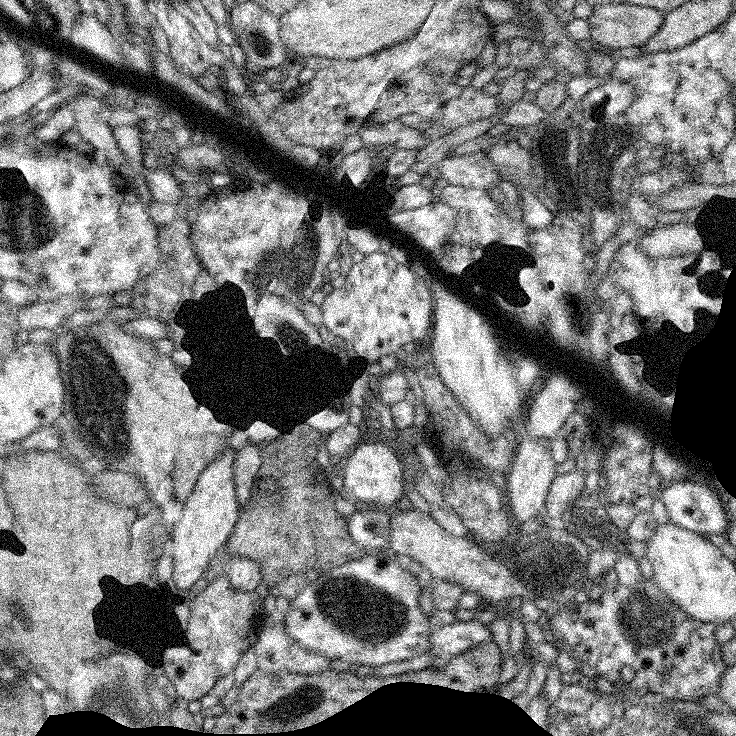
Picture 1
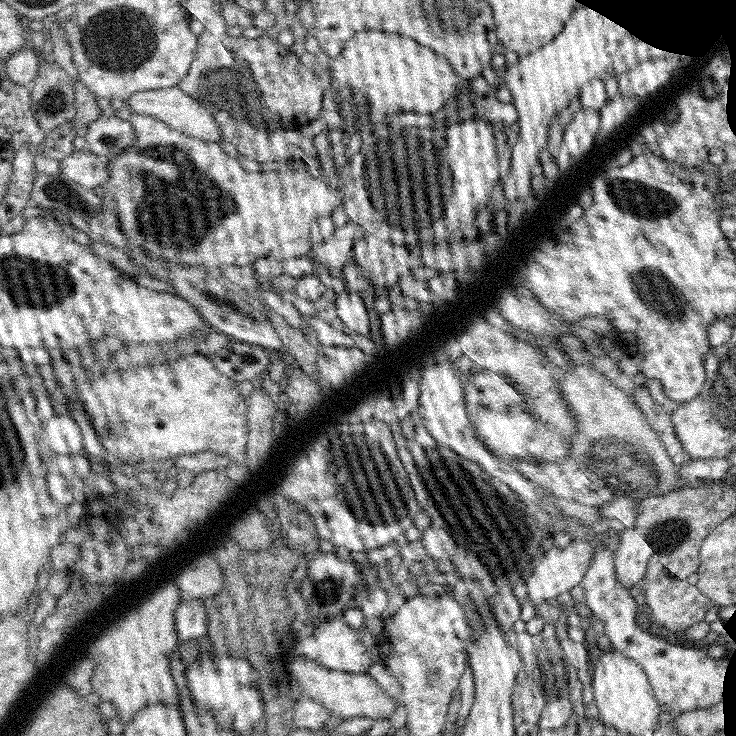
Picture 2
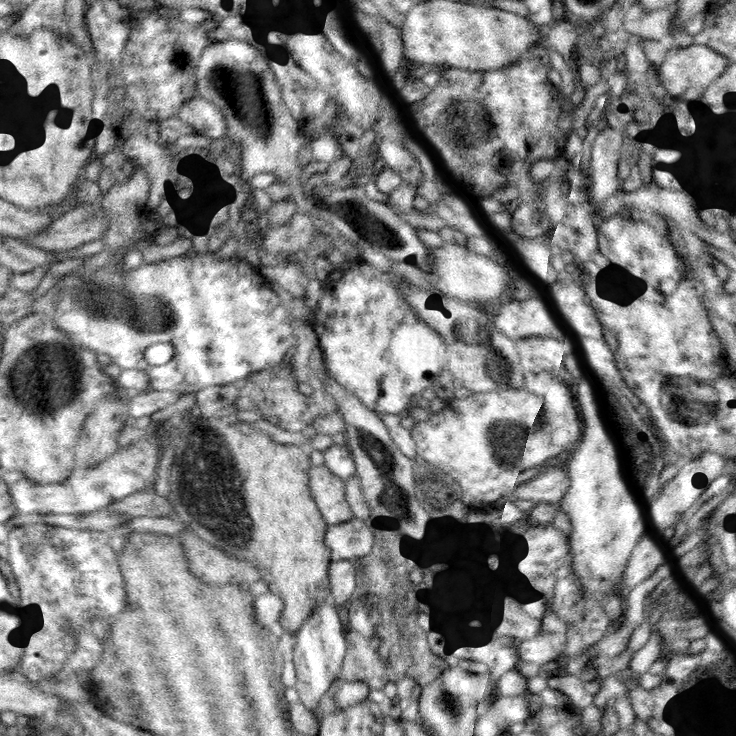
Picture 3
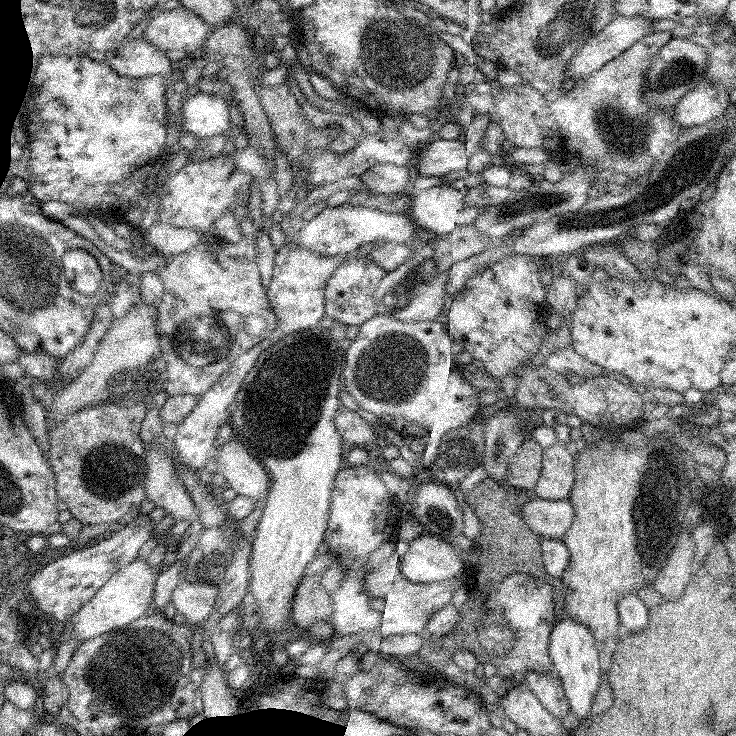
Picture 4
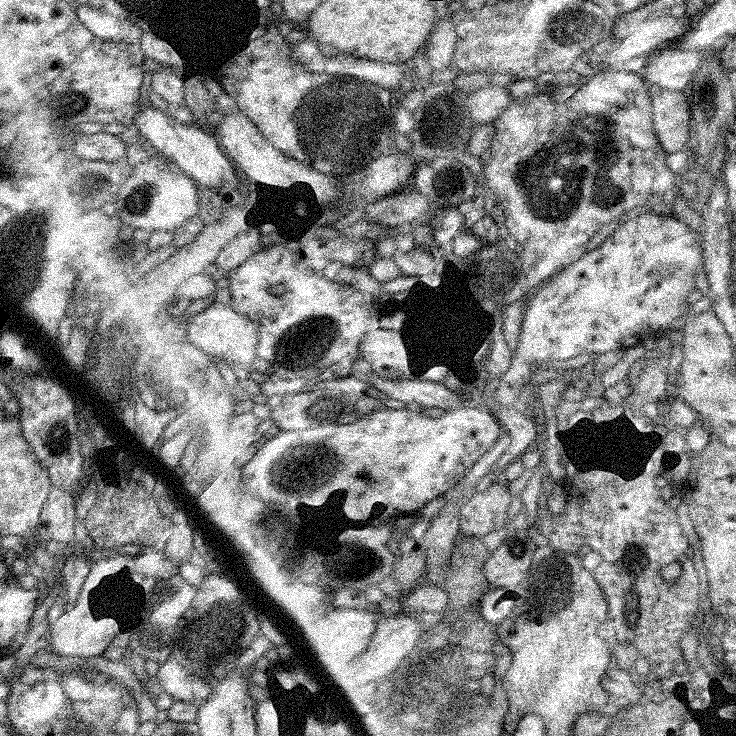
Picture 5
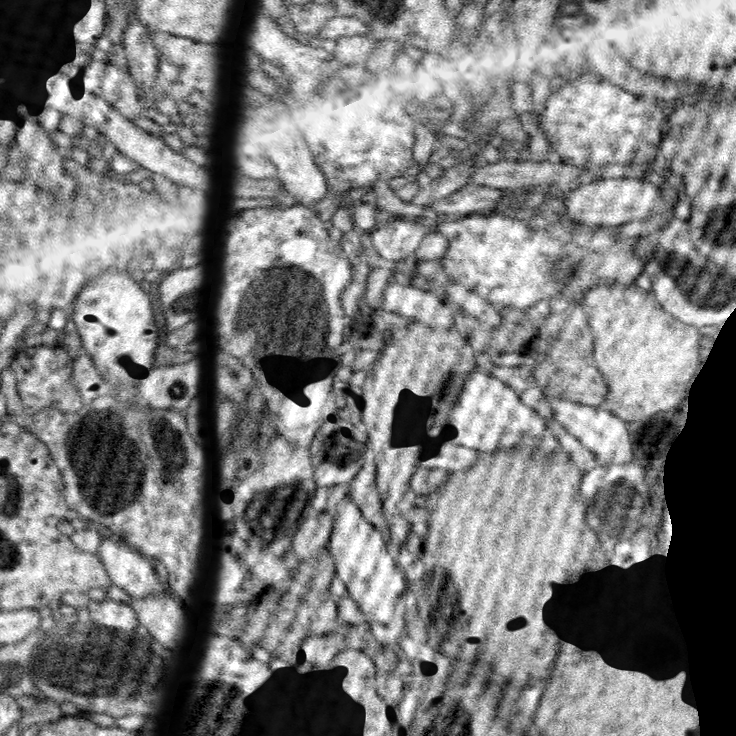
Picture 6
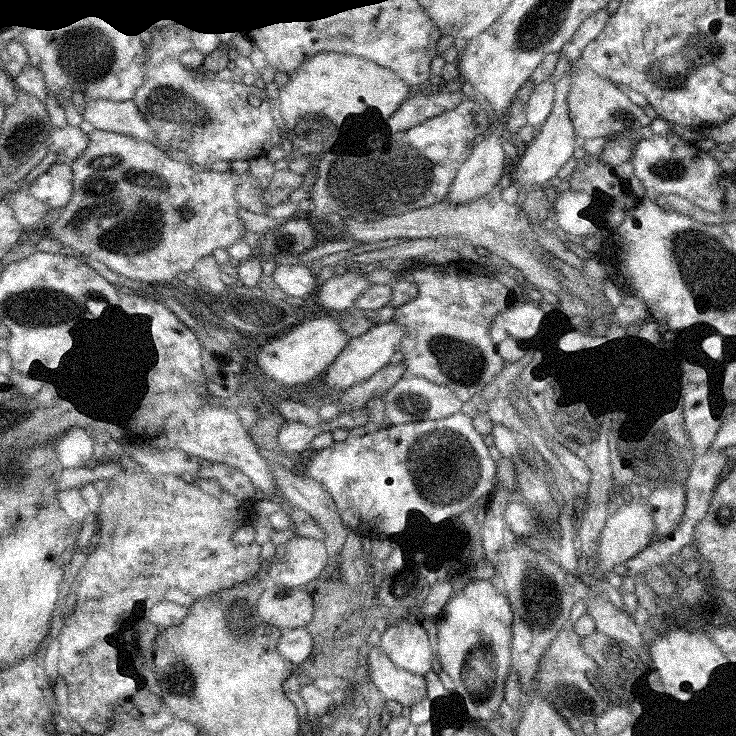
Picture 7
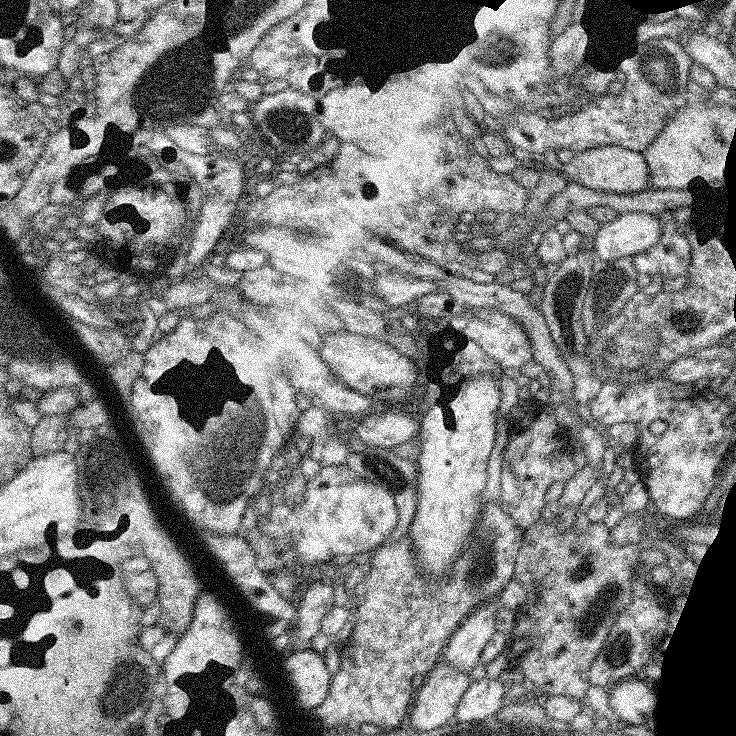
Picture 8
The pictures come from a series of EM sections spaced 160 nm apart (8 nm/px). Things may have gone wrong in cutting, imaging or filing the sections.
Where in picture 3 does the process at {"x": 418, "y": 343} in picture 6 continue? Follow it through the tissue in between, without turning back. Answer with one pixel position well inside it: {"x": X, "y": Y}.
{"x": 245, "y": 495}

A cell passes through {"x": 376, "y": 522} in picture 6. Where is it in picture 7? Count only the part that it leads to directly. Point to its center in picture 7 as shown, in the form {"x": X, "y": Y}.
{"x": 296, "y": 563}

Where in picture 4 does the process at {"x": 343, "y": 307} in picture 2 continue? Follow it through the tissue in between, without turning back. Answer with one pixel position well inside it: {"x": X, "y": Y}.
{"x": 445, "y": 155}

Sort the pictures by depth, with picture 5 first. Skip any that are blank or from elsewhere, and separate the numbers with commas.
5, 7, 2, 4, 3, 1, 8, 6

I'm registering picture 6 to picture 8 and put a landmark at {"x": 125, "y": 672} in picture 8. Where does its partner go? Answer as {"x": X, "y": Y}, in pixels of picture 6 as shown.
{"x": 441, "y": 608}

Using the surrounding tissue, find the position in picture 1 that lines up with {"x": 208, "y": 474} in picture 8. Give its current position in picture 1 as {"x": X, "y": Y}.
{"x": 289, "y": 282}

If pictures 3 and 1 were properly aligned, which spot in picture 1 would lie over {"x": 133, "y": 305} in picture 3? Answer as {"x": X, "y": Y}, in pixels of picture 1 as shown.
{"x": 1, "y": 208}

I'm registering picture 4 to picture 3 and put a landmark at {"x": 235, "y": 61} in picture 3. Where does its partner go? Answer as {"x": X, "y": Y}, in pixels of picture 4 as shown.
{"x": 652, "y": 64}

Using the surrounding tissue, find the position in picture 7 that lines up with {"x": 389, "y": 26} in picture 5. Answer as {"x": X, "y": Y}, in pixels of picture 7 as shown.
{"x": 312, "y": 102}

